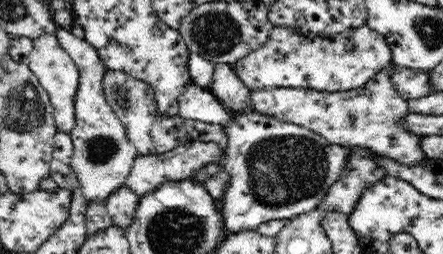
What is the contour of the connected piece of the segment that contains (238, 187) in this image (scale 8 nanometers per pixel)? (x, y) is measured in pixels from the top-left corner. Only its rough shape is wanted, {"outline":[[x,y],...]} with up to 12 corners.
{"outline":[[189,85],[178,115],[227,131],[231,234],[315,211],[348,147]]}

